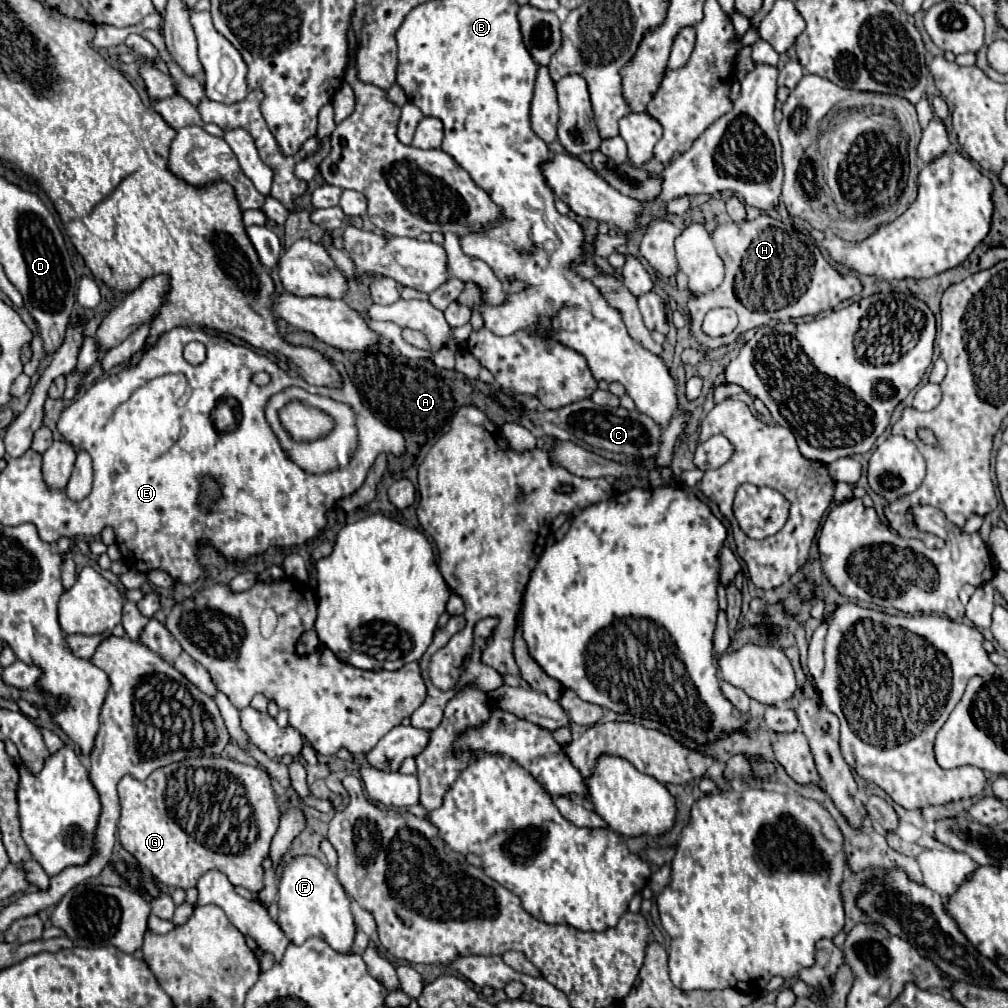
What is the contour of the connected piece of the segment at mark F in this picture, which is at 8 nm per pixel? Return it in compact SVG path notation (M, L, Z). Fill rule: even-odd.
M298 855L284 865L278 885L278 925L286 937L302 945L308 937L322 937L332 949L348 953L356 935L350 899L336 879L336 873L312 855Z

